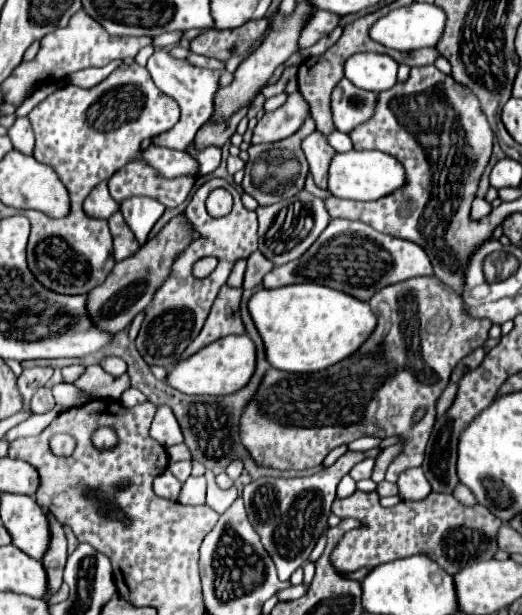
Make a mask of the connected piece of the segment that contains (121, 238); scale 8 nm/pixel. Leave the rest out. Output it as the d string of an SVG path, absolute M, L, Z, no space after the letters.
M116 211L108 219L108 223L110 223L112 237L114 237L114 257L116 257L116 261L126 259L126 257L130 257L132 253L136 253L140 249L140 243L136 241L134 233L126 225L126 221L124 221L124 217L122 217L120 211Z

